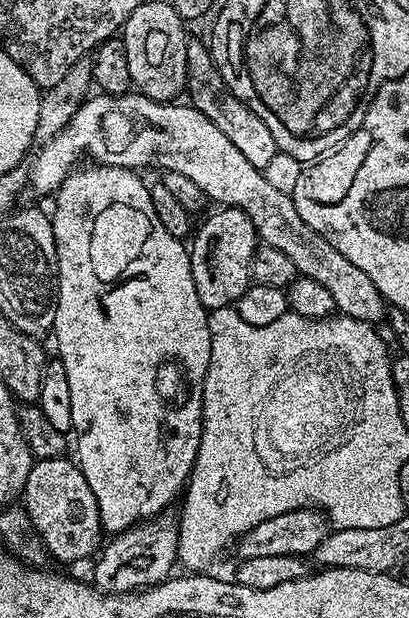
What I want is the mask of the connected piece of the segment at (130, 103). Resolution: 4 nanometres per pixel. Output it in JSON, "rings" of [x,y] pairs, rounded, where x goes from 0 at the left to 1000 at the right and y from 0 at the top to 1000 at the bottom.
{"rings":[[[335,147],[301,150],[296,157],[249,149],[218,155],[205,168],[191,173],[161,207],[100,233],[108,236],[78,264],[78,277],[73,273],[64,283],[66,304],[81,306],[98,319],[125,320],[147,307],[178,273],[198,265],[196,252],[205,246],[215,246],[235,259],[227,262],[244,270],[286,267],[301,273],[352,277],[359,267],[381,265],[391,277],[435,277],[438,282],[469,290],[499,311],[501,320],[518,324],[521,319],[531,333],[587,337],[597,341],[626,371],[628,385],[643,395],[689,406],[689,413],[702,413],[709,426],[719,426],[731,447],[768,451],[768,458],[787,458],[787,464],[807,471],[807,484],[817,484],[822,500],[839,511],[902,523],[936,521],[944,513],[944,489],[914,464],[914,458],[905,458],[905,445],[875,439],[875,432],[866,432],[856,419],[817,406],[817,400],[807,400],[807,393],[797,393],[797,387],[787,387],[778,374],[760,371],[738,354],[738,348],[729,348],[714,327],[714,314],[672,306],[648,290],[643,278],[626,273],[621,264],[606,262],[592,244],[582,244],[582,238],[572,238],[572,231],[562,231],[562,225],[553,225],[553,218],[543,218],[543,212],[533,212],[533,206],[523,206],[523,199],[513,199],[504,186],[494,186],[494,180],[484,180],[465,167],[435,168],[440,167],[379,163]]]}

